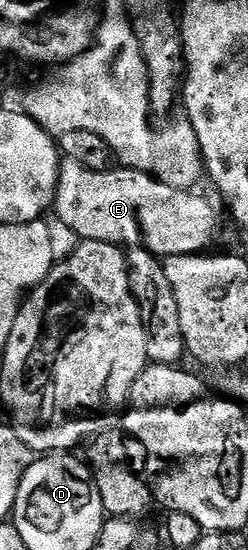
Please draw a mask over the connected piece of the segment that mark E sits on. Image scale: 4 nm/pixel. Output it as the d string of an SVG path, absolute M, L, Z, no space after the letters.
M63 158L58 164L58 188L54 194L53 214L76 232L79 240L104 241L125 245L127 248L147 247L153 255L196 255L207 250L218 231L218 211L202 195L193 190L173 187L154 175L129 169L93 171L80 161Z

